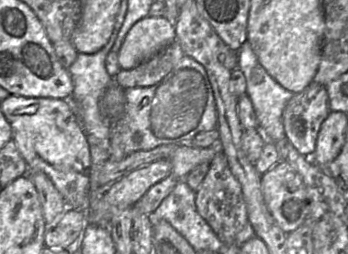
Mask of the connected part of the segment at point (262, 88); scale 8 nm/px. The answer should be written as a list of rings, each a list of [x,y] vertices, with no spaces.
[[[247,41],[237,52],[237,67],[245,76],[246,94],[252,102],[259,129],[263,132],[268,141],[276,143],[280,148],[280,146],[284,145],[284,140],[286,139],[282,122],[283,110],[295,93],[286,90],[269,75],[260,64],[255,52]]]

